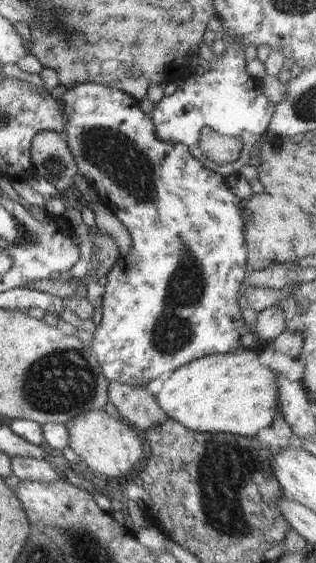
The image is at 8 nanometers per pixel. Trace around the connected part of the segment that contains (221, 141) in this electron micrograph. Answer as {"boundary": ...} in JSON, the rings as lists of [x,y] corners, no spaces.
{"boundary":[[[210,128],[201,131],[197,144],[208,159],[218,164],[231,164],[244,151],[242,139],[222,135]]]}

